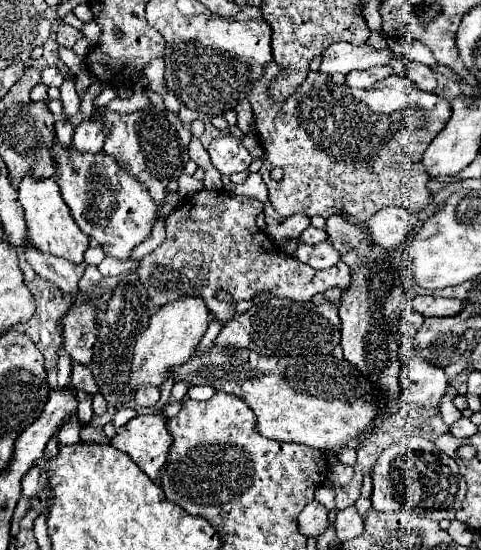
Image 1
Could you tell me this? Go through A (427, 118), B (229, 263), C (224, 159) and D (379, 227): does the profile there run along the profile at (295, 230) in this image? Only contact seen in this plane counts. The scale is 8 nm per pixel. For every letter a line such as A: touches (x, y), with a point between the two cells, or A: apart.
A: touches (295, 215)
B: touches (270, 238)
C: apart
D: apart

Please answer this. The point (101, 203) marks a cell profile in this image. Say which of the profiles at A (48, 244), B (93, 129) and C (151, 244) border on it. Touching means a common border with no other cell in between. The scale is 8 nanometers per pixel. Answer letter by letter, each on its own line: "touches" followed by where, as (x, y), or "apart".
A: touches (70, 210)
B: touches (86, 152)
C: touches (143, 240)

